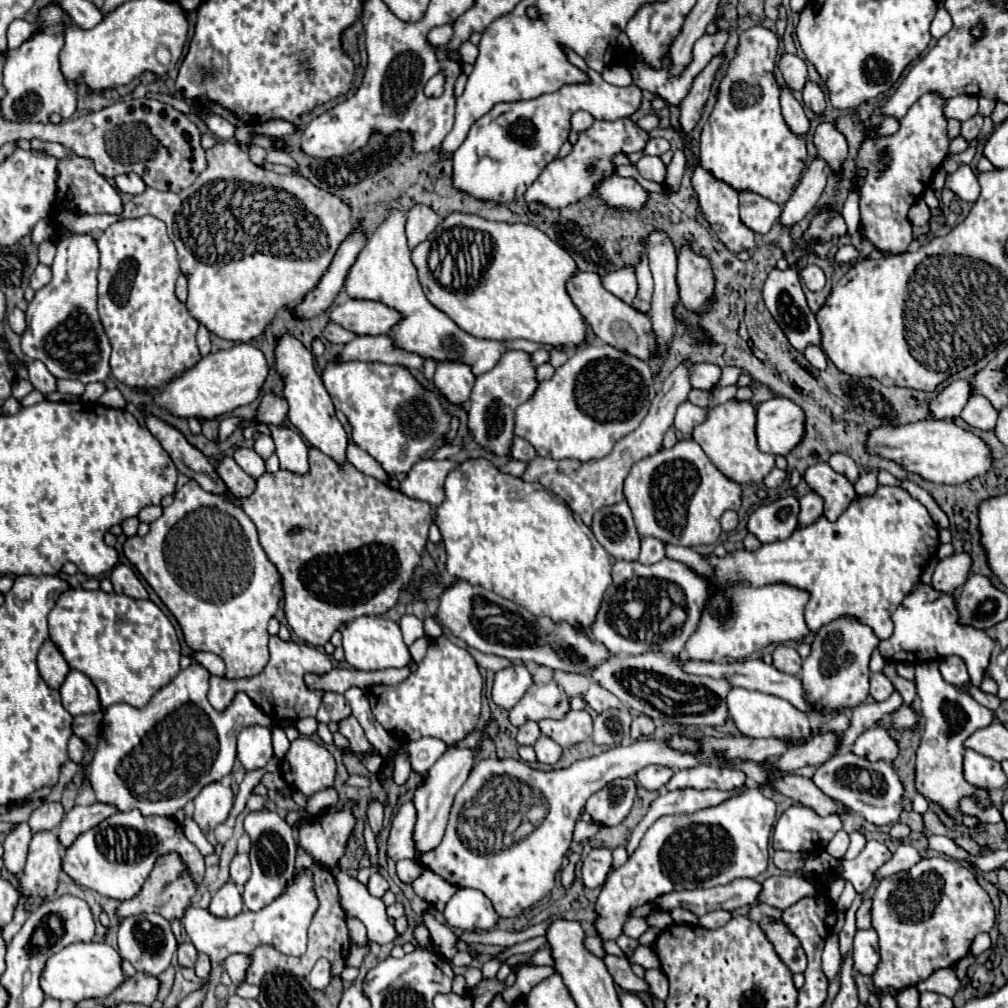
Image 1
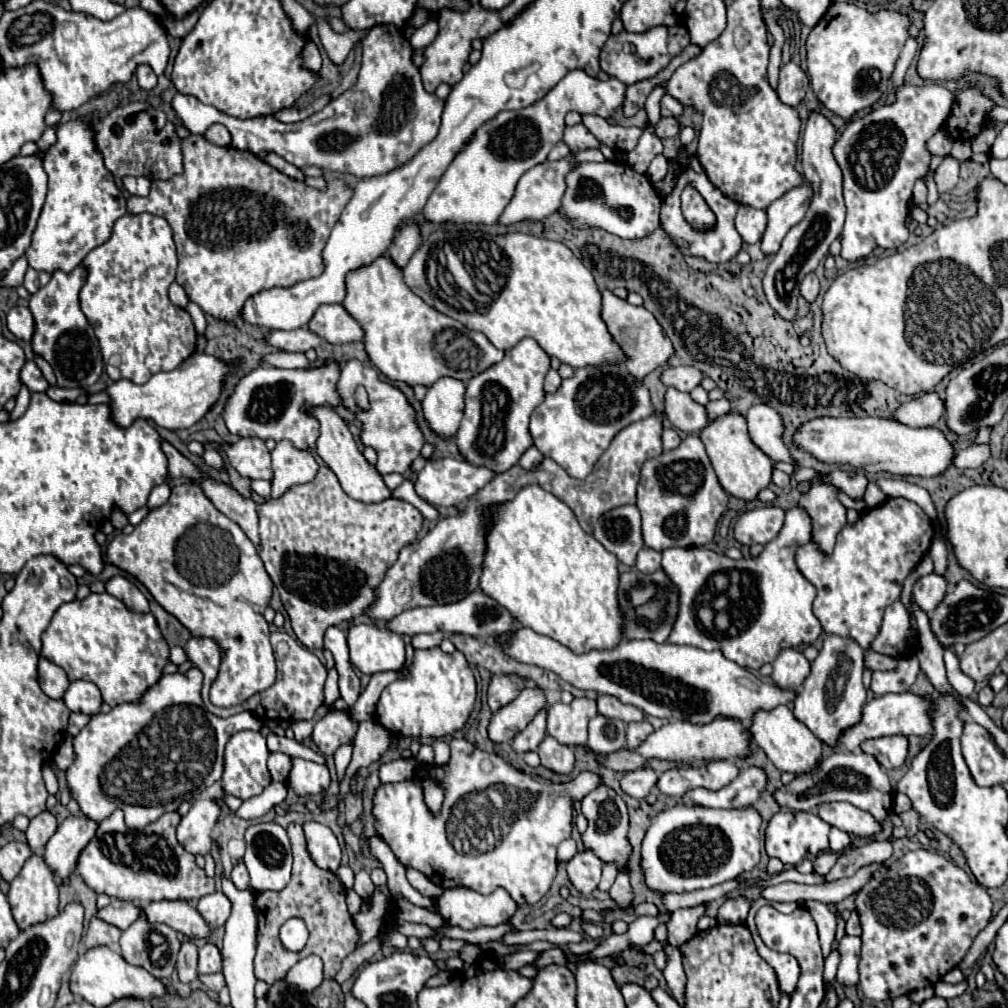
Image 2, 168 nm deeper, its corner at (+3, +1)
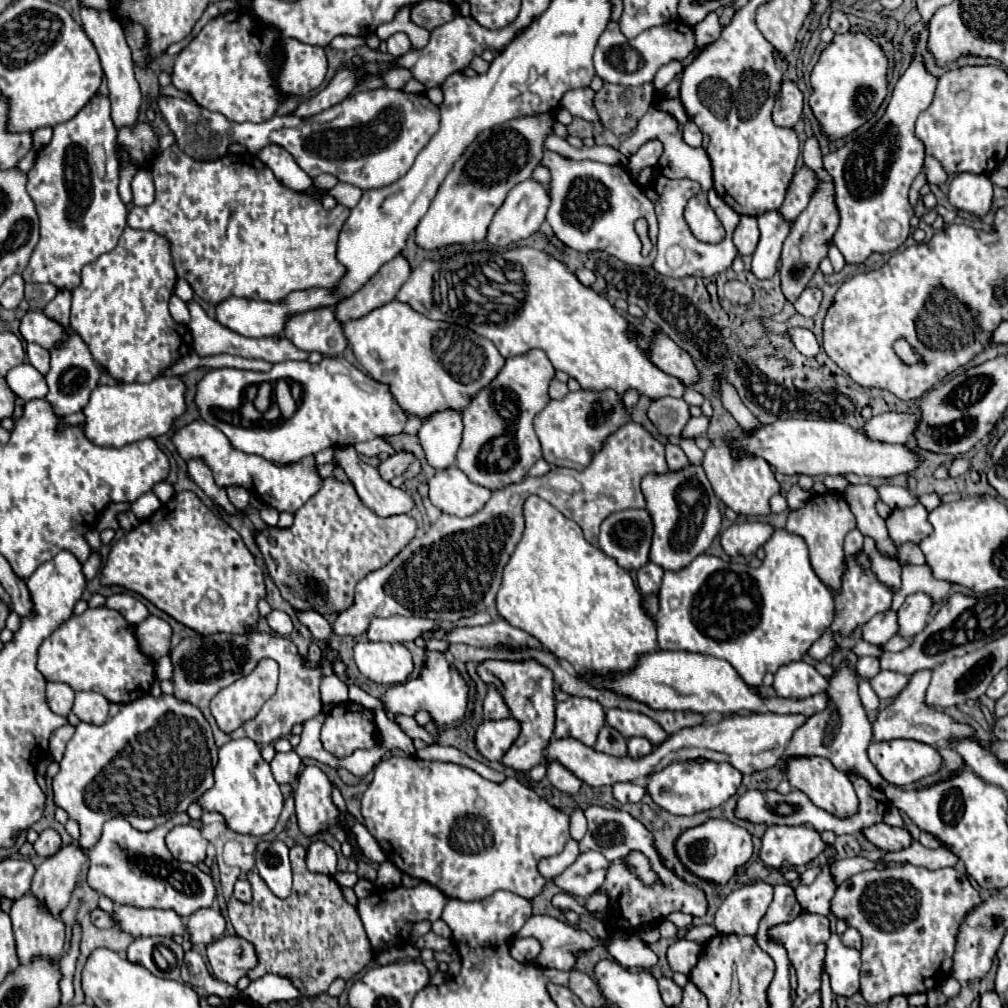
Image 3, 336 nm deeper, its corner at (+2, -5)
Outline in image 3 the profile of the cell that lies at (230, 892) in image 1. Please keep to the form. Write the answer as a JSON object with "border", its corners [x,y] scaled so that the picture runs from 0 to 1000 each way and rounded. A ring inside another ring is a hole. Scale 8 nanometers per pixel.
{"border":[[[203,901],[189,907],[184,913],[184,917],[191,938],[207,938],[213,933],[217,933],[223,925],[223,911],[219,909],[219,905],[213,905],[211,901]]]}

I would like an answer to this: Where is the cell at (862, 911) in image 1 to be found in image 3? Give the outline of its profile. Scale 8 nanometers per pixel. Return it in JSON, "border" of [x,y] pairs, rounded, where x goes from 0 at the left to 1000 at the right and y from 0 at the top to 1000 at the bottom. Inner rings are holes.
{"border":[[[840,921],[834,929],[834,935],[842,940],[850,940],[850,942],[854,940],[854,929],[852,929],[852,925],[848,925],[848,921]]]}

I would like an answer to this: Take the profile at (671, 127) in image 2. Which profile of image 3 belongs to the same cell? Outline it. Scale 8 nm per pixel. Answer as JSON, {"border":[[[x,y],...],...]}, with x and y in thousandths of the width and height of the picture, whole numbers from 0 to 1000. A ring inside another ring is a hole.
{"border":[[[646,139],[646,141],[638,143],[628,155],[624,155],[622,169],[624,169],[628,175],[632,175],[636,169],[648,167],[648,165],[652,163],[656,151],[658,151],[658,145],[656,145],[652,139]]]}

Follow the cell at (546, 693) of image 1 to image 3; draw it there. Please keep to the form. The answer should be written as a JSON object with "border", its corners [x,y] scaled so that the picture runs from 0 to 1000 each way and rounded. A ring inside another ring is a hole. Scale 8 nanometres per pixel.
{"border":[[[491,714],[491,716],[479,716],[469,732],[471,744],[485,756],[497,754],[503,742],[511,736],[511,730],[515,730],[515,718],[511,714]]]}

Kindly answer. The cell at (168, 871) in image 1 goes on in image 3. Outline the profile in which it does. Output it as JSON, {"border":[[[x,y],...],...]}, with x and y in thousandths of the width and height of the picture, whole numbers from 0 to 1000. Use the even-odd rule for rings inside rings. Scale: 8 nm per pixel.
{"border":[[[94,901],[94,903],[90,905],[90,915],[92,915],[96,921],[112,921],[112,919],[114,919],[114,915],[110,913],[110,907],[106,907],[106,905],[98,903],[98,901]]]}

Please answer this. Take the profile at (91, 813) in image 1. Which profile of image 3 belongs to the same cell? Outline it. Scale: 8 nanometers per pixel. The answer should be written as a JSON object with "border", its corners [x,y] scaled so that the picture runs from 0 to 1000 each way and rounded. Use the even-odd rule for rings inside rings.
{"border":[[[63,839],[55,849],[45,851],[33,869],[31,887],[53,909],[59,909],[70,893],[86,847],[76,839]]]}

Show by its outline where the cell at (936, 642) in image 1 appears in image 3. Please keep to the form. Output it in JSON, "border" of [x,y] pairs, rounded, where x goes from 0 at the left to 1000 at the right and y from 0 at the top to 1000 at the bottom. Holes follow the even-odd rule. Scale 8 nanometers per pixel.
{"border":[[[884,605],[866,611],[860,619],[854,621],[854,633],[868,641],[876,641],[888,629],[890,629],[890,619],[888,619],[888,607]]]}

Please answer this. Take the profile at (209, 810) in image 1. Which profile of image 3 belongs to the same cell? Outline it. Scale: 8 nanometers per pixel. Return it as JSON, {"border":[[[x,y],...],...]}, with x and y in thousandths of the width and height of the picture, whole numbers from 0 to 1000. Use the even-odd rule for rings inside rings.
{"border":[[[191,817],[174,819],[166,827],[164,837],[166,837],[166,841],[174,853],[189,855],[189,857],[197,857],[203,853],[205,833],[199,829],[199,823],[193,821]]]}

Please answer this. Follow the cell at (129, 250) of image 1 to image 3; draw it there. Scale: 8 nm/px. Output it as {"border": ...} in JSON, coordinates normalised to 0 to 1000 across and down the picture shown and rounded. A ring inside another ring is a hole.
{"border":[[[124,226],[122,234],[114,248],[98,254],[92,262],[82,266],[80,284],[74,286],[70,300],[70,317],[68,323],[76,329],[82,339],[88,343],[94,359],[102,361],[106,369],[118,379],[150,379],[160,373],[162,365],[170,363],[174,357],[186,353],[191,345],[189,329],[182,321],[174,321],[170,315],[166,302],[174,286],[174,266],[170,260],[170,250],[166,246],[166,238],[154,234],[154,230]]]}

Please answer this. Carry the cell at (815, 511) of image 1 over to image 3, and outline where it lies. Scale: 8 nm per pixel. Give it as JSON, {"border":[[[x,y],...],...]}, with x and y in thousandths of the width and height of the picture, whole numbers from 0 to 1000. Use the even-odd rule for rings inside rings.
{"border":[[[769,526],[759,538],[759,554],[747,567],[737,567],[737,560],[721,560],[703,550],[691,552],[674,567],[660,567],[654,587],[654,605],[650,609],[656,645],[691,647],[721,655],[743,681],[755,681],[761,667],[769,669],[775,661],[795,655],[818,623],[824,621],[826,613],[826,591],[807,567],[799,536],[779,526]]]}

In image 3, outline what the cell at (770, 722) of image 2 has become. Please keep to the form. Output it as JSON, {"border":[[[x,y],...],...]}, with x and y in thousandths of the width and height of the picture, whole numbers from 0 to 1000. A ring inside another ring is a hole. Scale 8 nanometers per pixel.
{"border":[[[785,752],[785,754],[781,754],[779,770],[781,770],[783,778],[789,780],[791,784],[799,786],[811,802],[820,804],[830,812],[844,812],[846,808],[852,806],[852,794],[848,790],[844,774],[836,766],[832,766],[822,754],[816,754],[816,752]]]}

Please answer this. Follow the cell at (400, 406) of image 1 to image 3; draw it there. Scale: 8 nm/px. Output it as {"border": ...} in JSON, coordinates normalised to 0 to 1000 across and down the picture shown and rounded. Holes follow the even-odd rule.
{"border":[[[392,450],[392,452],[386,452],[382,458],[376,460],[376,470],[380,476],[390,476],[392,472],[398,472],[404,462],[410,458],[410,450]]]}

